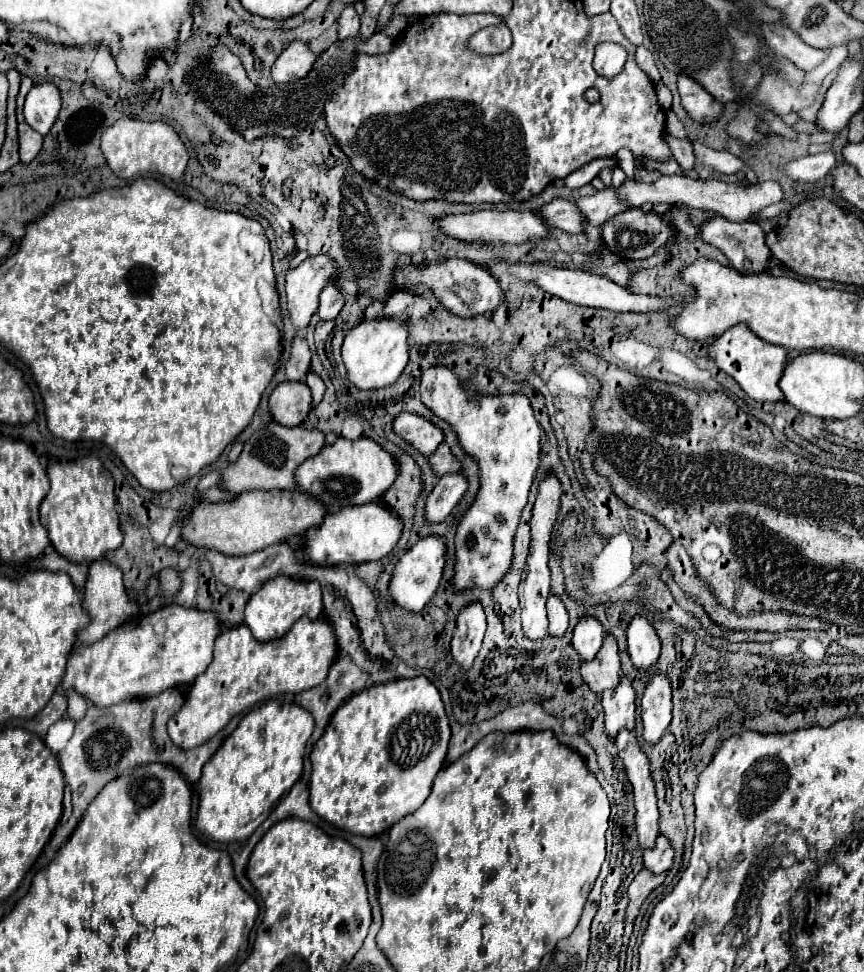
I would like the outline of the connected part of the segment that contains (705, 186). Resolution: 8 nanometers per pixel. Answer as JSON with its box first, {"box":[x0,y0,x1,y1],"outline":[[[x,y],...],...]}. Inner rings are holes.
{"box":[611,175,783,221],"outline":[[[663,175],[653,183],[643,183],[637,179],[625,179],[619,187],[611,185],[611,191],[627,205],[627,207],[641,207],[645,203],[667,203],[667,205],[689,205],[703,211],[719,213],[731,221],[747,221],[753,219],[761,209],[767,205],[779,203],[783,199],[783,189],[777,181],[763,181],[757,185],[743,185],[743,183],[727,183],[721,179],[691,179],[685,175]]]}

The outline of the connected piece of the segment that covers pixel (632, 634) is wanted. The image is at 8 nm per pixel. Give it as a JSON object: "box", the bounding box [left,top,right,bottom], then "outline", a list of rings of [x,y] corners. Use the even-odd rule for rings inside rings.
{"box":[627,617,661,671],"outline":[[[635,617],[627,629],[627,649],[639,671],[649,671],[661,653],[661,641],[653,625],[645,617]]]}

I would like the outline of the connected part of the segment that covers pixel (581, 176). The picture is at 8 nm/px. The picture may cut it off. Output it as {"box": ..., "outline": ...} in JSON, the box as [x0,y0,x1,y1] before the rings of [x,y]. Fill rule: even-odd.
{"box":[565,159,617,189],"outline":[[[593,159],[591,163],[587,163],[587,165],[579,167],[577,171],[569,173],[569,175],[565,177],[565,185],[567,185],[569,189],[573,189],[573,187],[583,187],[583,185],[591,183],[591,181],[599,175],[599,171],[601,171],[605,165],[615,167],[617,163],[615,163],[613,159]]]}

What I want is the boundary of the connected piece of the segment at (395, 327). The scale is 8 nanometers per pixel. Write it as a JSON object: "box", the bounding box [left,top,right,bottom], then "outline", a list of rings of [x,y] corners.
{"box":[341,319,409,389],"outline":[[[375,319],[371,323],[359,323],[345,335],[341,357],[347,369],[347,377],[357,389],[383,389],[399,379],[409,361],[407,325],[397,319]]]}

